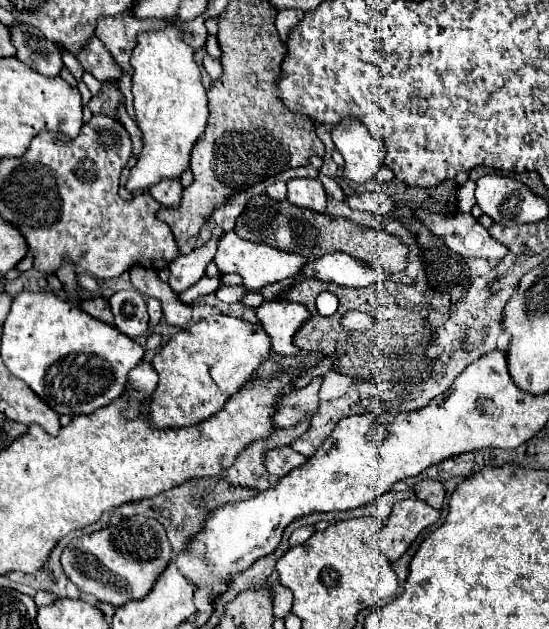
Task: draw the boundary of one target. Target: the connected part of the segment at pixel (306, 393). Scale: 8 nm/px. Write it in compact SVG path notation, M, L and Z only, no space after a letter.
M314 379L304 389L292 389L292 393L284 395L274 415L276 427L292 427L312 419L312 415L316 415L316 409L320 405L320 397L318 397L320 383L322 379Z

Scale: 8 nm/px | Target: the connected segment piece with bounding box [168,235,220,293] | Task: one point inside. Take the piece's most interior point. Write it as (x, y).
(188, 269)

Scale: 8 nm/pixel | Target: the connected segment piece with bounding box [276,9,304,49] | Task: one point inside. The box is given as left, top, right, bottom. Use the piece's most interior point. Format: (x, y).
(287, 19)

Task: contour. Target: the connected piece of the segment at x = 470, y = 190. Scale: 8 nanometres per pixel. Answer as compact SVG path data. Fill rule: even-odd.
M470 179L464 185L460 185L460 189L458 189L458 207L460 207L460 211L472 211L472 207L476 205L474 189L476 189L476 183L470 181Z

